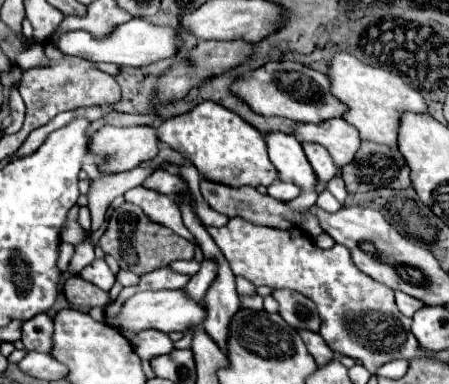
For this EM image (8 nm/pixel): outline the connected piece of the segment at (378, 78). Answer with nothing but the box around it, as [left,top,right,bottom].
[330,52,428,148]

